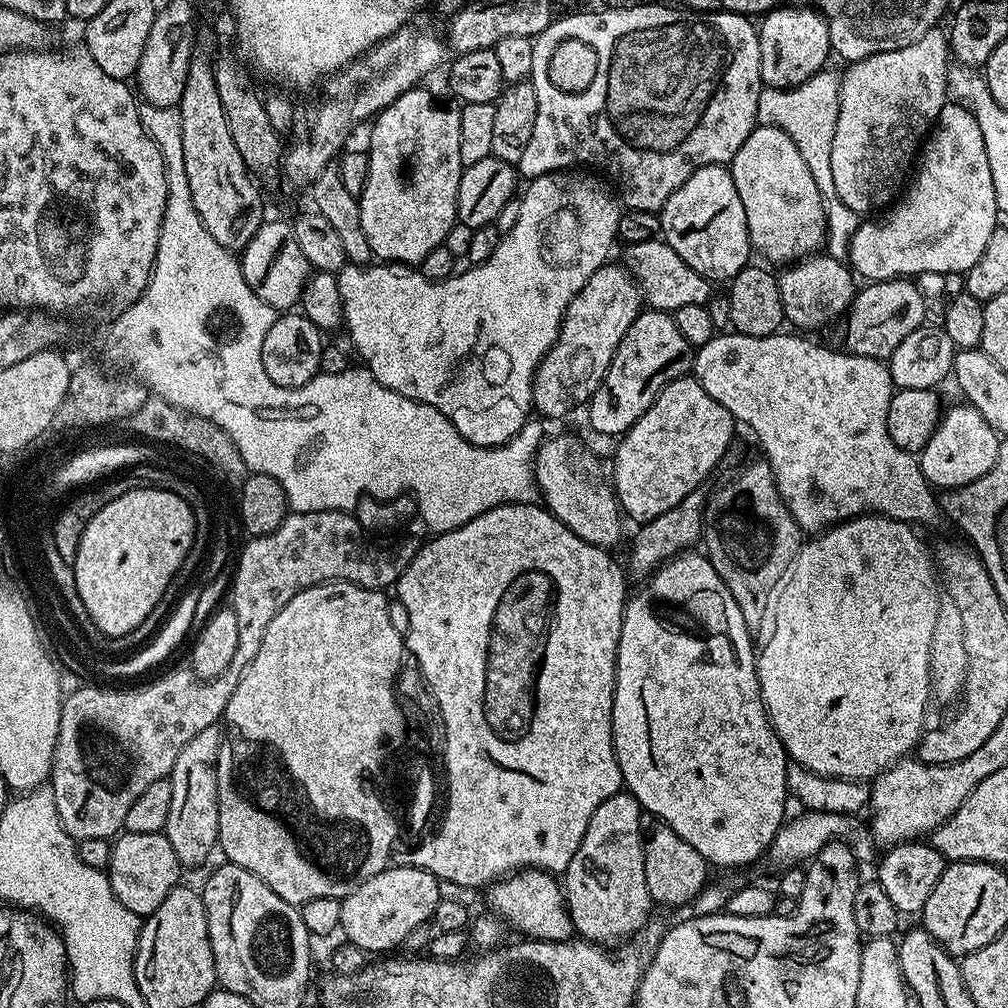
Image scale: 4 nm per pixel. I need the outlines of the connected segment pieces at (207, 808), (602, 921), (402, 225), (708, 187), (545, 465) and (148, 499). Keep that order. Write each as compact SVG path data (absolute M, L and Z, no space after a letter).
M213 726L202 730L202 734L194 734L186 746L182 746L182 754L178 754L178 762L172 767L170 790L170 814L166 814L164 835L170 846L174 846L174 854L185 869L196 868L208 860L208 855L218 848L218 778L216 763L220 757L222 732Z
M621 790L606 798L606 802L590 814L590 826L586 826L586 834L582 834L582 846L578 846L574 858L570 858L570 866L562 874L564 902L573 929L591 943L623 945L631 941L653 915L654 902L650 890L646 890L640 816L641 806L631 792Z
M417 86L379 113L371 121L370 127L372 133L366 145L370 174L366 174L366 186L358 198L362 230L377 261L419 265L426 254L430 254L430 250L443 245L446 234L450 234L450 230L458 223L456 199L460 174L464 168L462 154L458 152L458 138L462 135L460 113L436 104L435 98L424 86Z
M707 164L694 170L694 174L690 174L690 178L686 178L686 182L682 182L682 186L674 190L674 194L670 194L670 198L658 215L664 243L675 250L678 258L686 262L686 266L698 270L698 274L702 274L709 282L717 282L716 280L730 282L742 269L749 267L748 255L753 255L754 249L748 237L746 210L742 210L742 198L738 198L738 186L734 186L732 173L725 165Z
M549 435L536 452L536 486L543 507L553 512L571 532L578 534L578 538L605 550L611 549L611 544L619 542L620 520L622 521L620 502L616 499L609 481L600 477L600 468L596 465L596 460L584 449L582 441L575 440L572 436Z
M137 486L114 498L114 502L106 502L106 506L90 518L86 530L82 530L82 542L78 542L76 563L72 568L82 603L102 634L126 636L141 626L182 566L195 534L195 514L190 505L176 493L151 486Z

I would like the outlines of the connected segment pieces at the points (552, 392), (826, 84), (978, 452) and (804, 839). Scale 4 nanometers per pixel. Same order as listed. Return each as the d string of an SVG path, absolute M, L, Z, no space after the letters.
M619 263L601 266L586 286L570 302L554 346L544 355L532 381L532 403L541 417L564 416L575 408L583 409L598 386L618 350L618 342L630 330L642 311L640 287L631 272Z
M821 70L815 72L806 82L797 88L765 87L758 98L757 121L781 128L798 146L798 154L810 166L810 175L820 191L820 199L824 202L826 214L826 252L836 260L847 261L850 242L858 230L861 217L850 206L846 206L838 198L834 190L834 174L830 170L830 150L834 146L834 130L838 126L838 110L840 109L840 76L837 73Z
M959 403L941 415L940 425L934 430L930 442L926 442L918 454L922 474L936 490L961 488L982 478L982 474L992 469L1000 453L1001 437L990 430L986 418L982 418L982 414L978 414L971 404Z
M801 811L801 816L785 819L784 824L778 830L774 842L768 847L767 859L772 859L779 866L800 866L811 861L812 857L822 850L822 846L833 842L843 842L853 849L856 859L861 865L868 864L877 859L878 845L872 837L871 827L864 824L856 816L843 816L833 812L809 812Z

